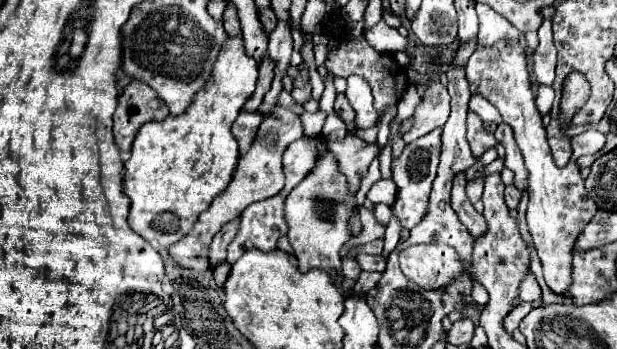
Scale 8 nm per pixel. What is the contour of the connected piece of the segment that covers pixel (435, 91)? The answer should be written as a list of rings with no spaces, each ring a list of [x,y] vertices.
[[[431,80],[427,83],[427,90],[423,94],[423,102],[415,112],[415,126],[403,136],[409,144],[419,136],[441,128],[449,118],[449,94],[447,88],[439,81]]]

